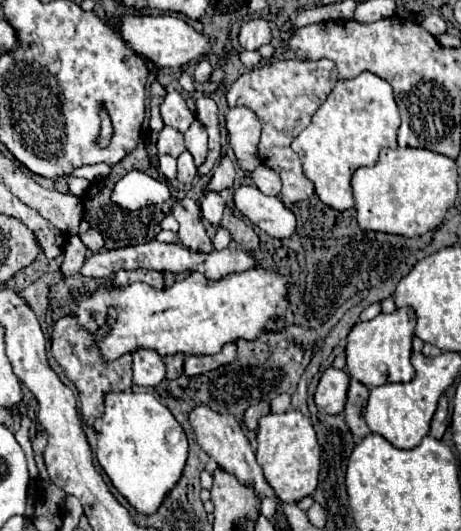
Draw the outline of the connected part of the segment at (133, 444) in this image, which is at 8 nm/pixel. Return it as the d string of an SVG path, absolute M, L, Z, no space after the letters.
M108 393L106 395L106 411L100 419L100 433L98 433L98 447L96 459L112 485L118 489L122 497L140 513L140 515L154 515L168 493L178 485L182 471L188 459L188 439L182 425L174 419L168 407L164 407L154 395L150 393Z

